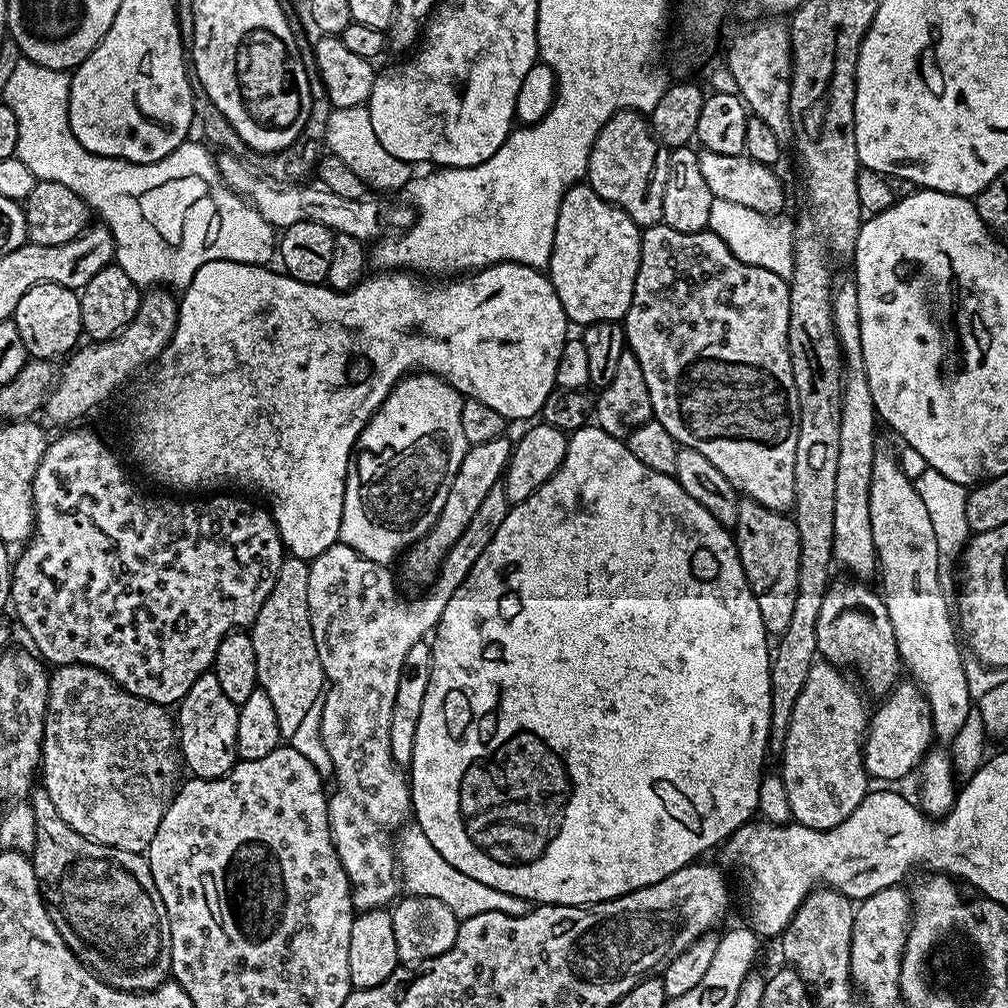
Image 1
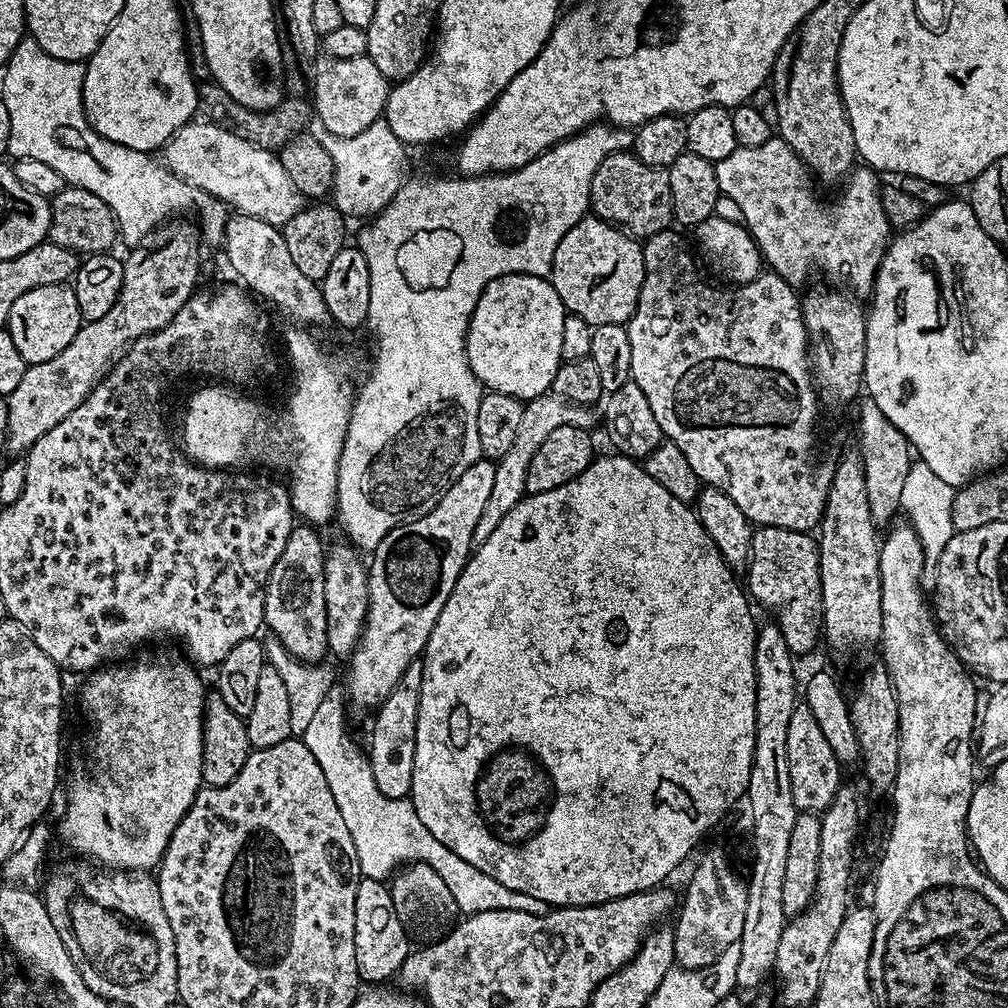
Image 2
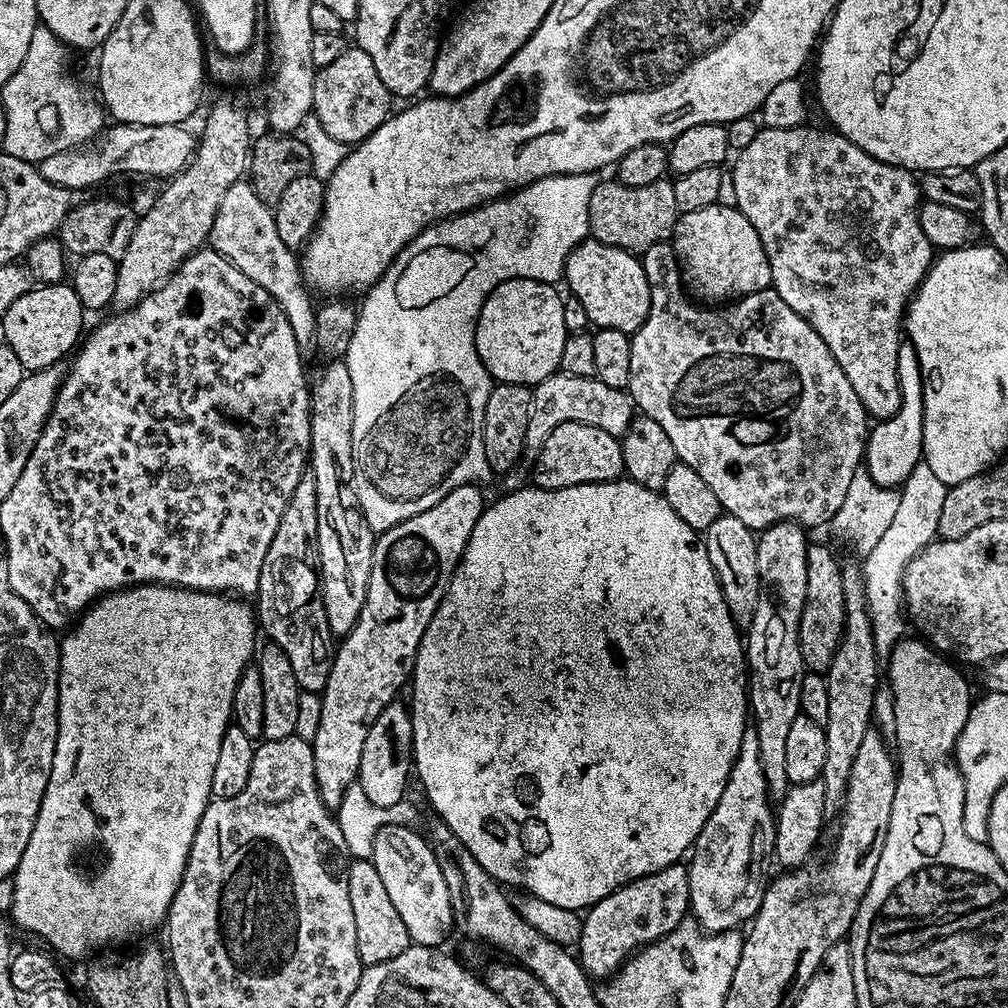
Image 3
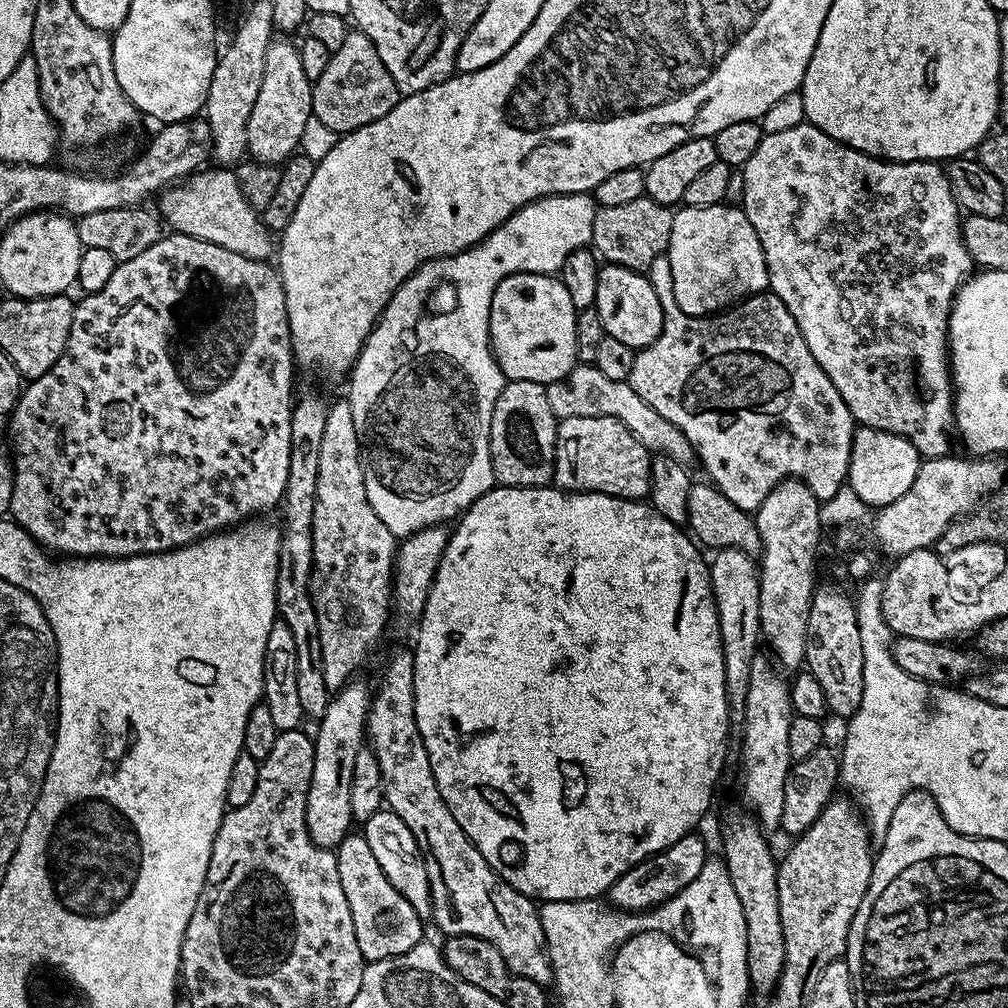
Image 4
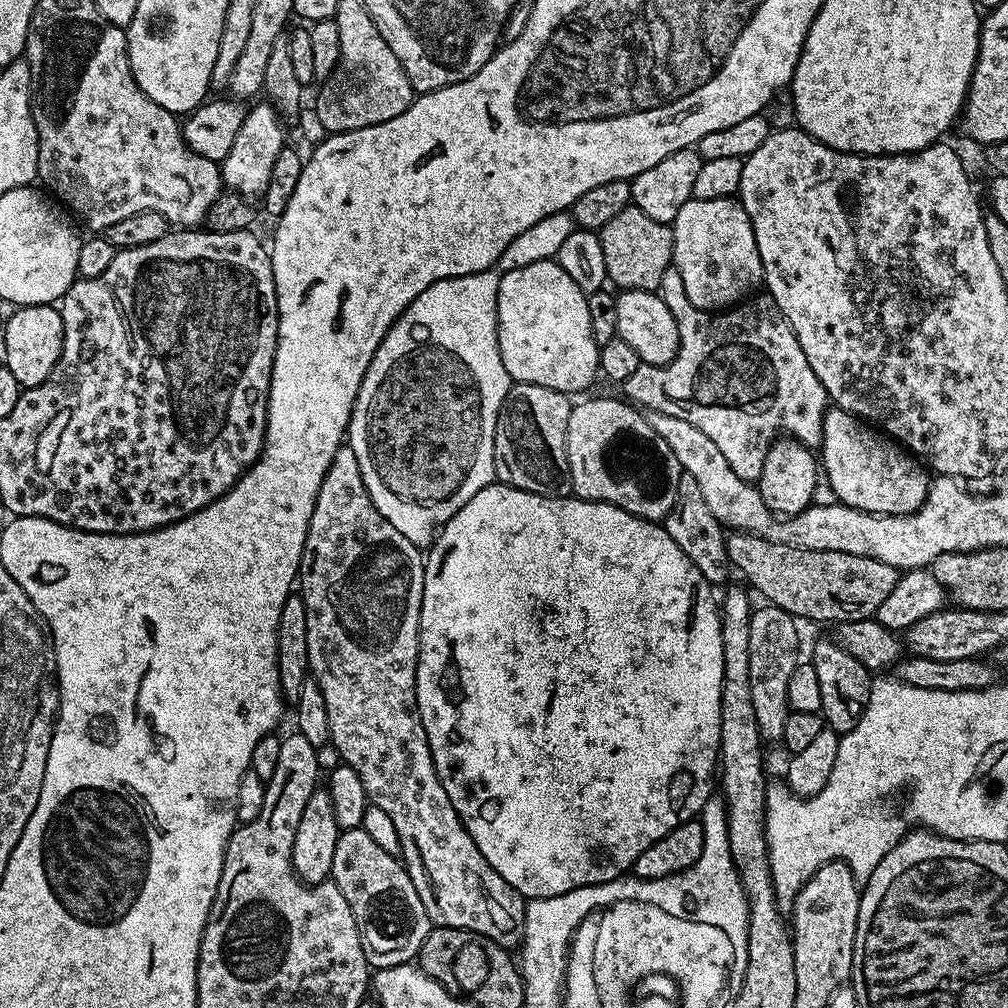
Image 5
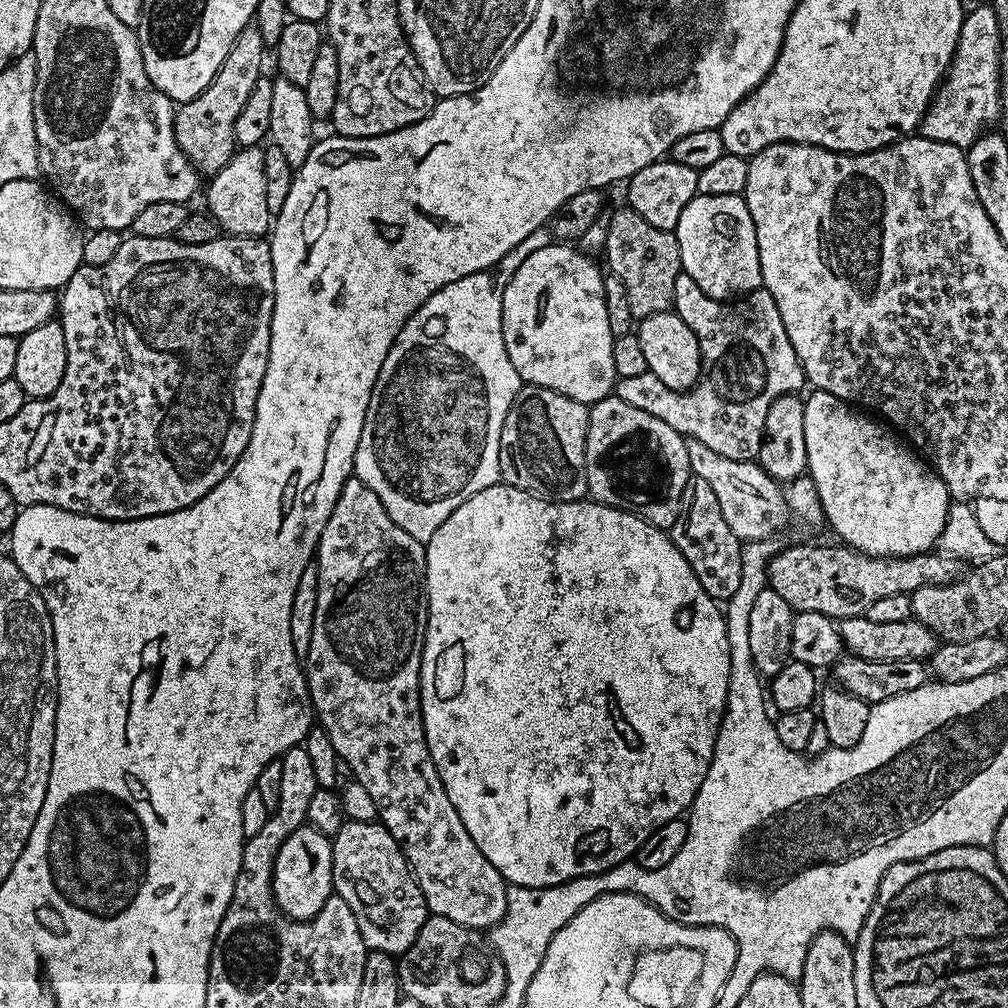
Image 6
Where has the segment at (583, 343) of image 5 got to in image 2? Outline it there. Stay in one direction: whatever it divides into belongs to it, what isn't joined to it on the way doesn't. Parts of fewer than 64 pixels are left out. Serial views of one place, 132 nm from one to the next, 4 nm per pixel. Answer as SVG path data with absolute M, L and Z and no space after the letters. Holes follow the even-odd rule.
M525 272L494 278L494 282L482 290L478 306L474 306L474 314L468 323L466 354L470 370L490 392L510 394L525 402L545 395L551 389L554 374L562 362L562 322L565 315L564 303L562 298L558 298L551 279Z

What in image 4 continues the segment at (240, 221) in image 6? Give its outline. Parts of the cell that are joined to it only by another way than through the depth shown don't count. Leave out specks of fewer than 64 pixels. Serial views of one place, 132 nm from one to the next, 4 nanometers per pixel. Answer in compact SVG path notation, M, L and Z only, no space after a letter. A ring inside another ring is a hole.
M276 38L273 39L271 46L266 50L266 70L262 70L262 87L258 90L258 98L254 102L254 110L250 110L250 122L246 126L246 138L248 139L247 155L251 159L260 161L261 164L283 165L289 156L293 155L300 147L300 139L302 138L302 130L305 129L306 120L312 115L312 86L313 81L306 78L306 74L302 70L302 58L300 57L300 49L295 43L291 44L291 39Z

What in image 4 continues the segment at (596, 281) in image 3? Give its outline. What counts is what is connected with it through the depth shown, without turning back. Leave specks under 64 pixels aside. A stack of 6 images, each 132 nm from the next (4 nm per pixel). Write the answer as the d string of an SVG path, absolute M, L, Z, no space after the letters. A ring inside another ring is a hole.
M605 263L598 274L598 292L594 305L604 327L604 335L626 342L637 350L650 346L662 334L664 315L662 302L654 294L654 286L644 272L635 272L626 266Z

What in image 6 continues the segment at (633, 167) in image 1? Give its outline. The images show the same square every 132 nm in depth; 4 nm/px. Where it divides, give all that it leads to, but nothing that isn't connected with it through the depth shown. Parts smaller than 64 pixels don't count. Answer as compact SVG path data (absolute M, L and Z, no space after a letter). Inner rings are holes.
M624 206L608 216L602 256L608 259L607 271L622 278L626 286L626 299L630 302L633 321L650 318L650 314L662 314L675 305L674 282L678 282L678 274L682 270L675 231L658 230L658 226L646 222L638 210Z

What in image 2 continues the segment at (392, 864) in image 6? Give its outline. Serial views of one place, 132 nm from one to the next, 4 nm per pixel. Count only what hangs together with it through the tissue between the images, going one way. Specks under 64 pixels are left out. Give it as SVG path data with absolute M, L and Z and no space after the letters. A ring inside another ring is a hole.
M361 879L358 886L358 898L354 902L354 954L358 962L358 974L361 981L367 982L372 986L380 986L397 975L402 966L402 962L410 951L410 933L404 924L398 918L398 910L394 910L394 902L392 901L391 887L383 880Z

